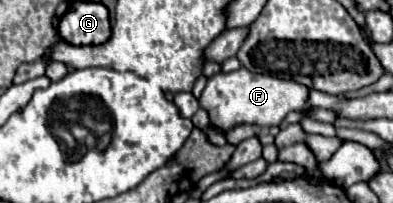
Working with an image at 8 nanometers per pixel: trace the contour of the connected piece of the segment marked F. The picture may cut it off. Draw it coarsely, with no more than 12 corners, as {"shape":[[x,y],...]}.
{"shape":[[245,67],[209,77],[213,127],[281,125],[307,103],[295,81]]}

